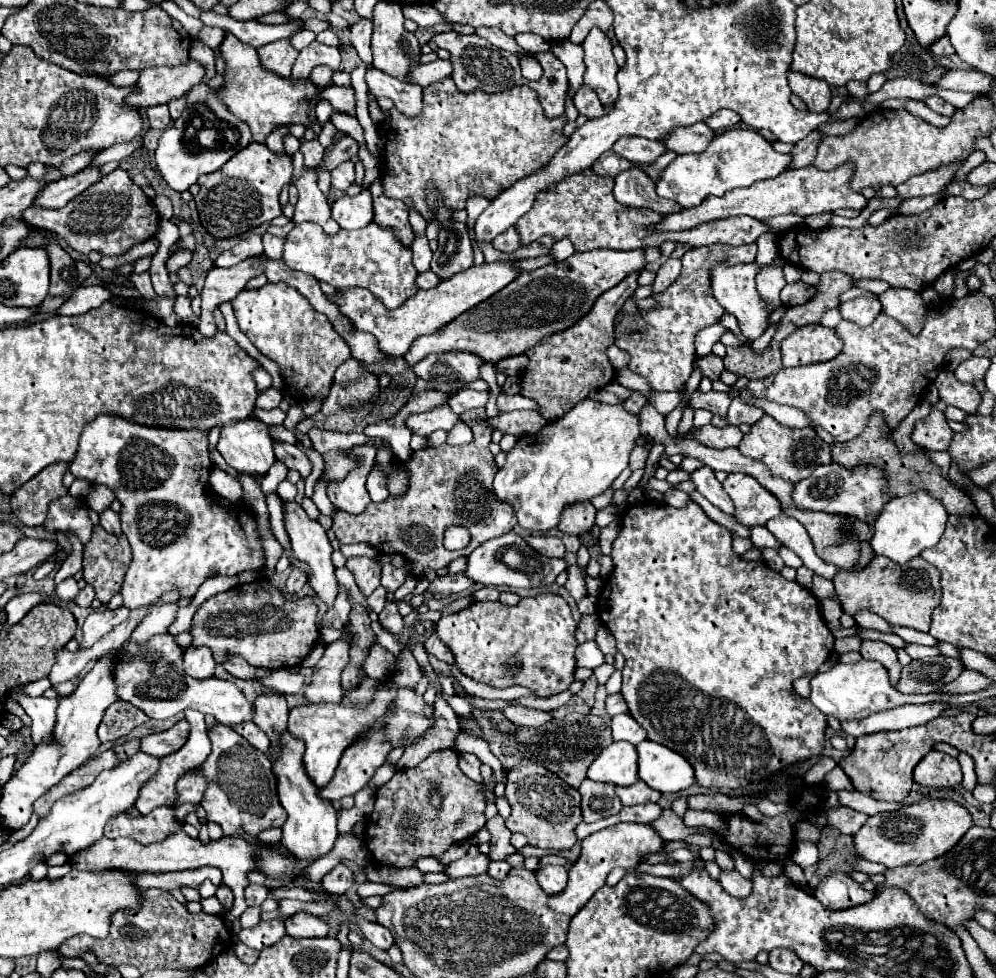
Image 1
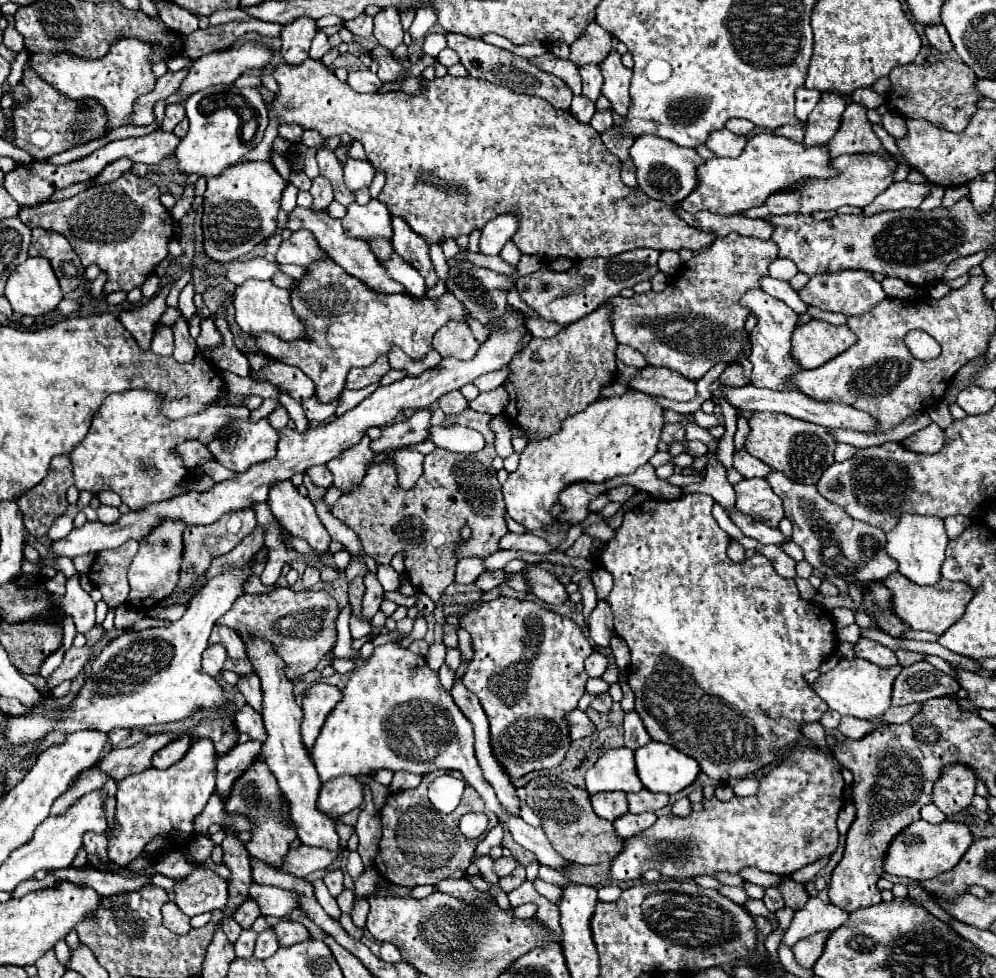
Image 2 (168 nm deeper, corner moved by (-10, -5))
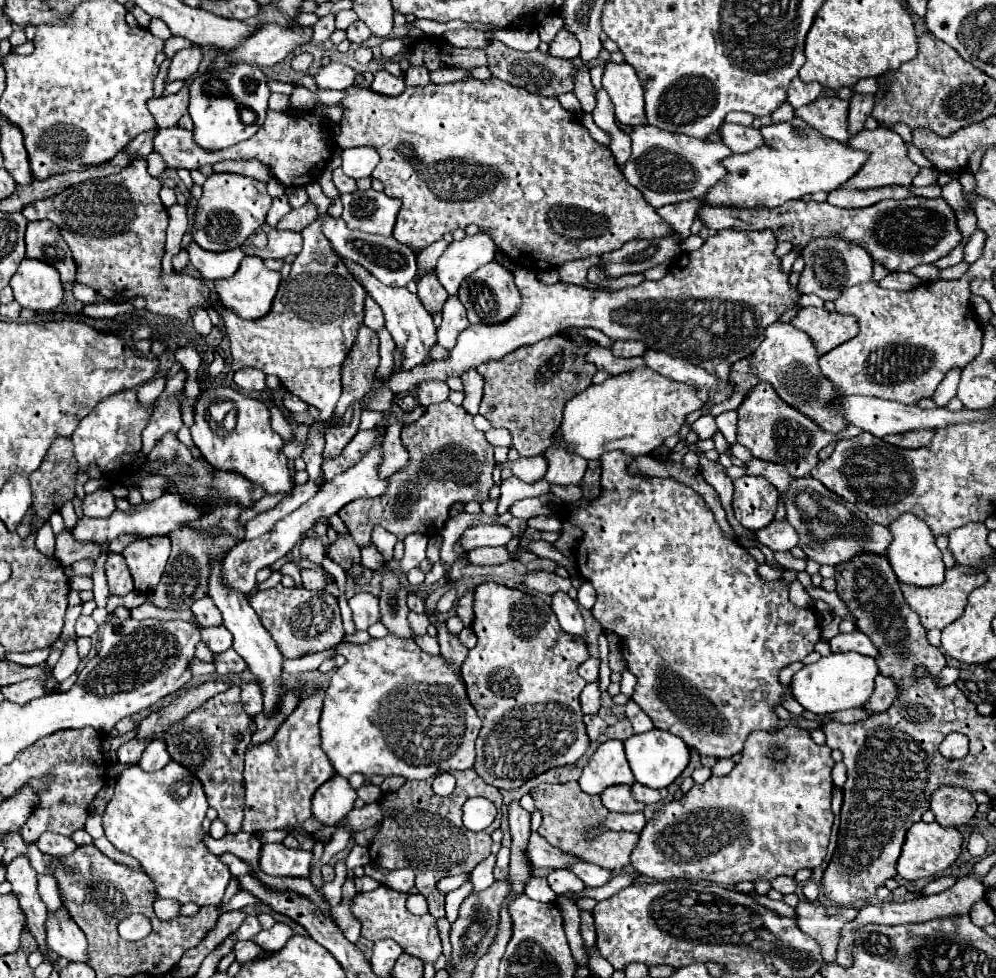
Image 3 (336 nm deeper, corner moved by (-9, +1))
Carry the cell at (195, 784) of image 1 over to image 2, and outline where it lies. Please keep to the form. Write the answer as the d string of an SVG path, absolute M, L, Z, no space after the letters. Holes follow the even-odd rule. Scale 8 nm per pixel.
M244 742L234 746L230 752L222 754L218 758L218 784L216 784L216 794L224 796L228 794L232 782L242 774L242 770L248 768L248 762L252 758L260 756L260 742Z

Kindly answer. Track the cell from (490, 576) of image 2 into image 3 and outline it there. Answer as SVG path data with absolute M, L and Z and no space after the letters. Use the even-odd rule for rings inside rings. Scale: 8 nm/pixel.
M551 572L527 574L525 584L531 590L537 590L537 592L543 592L543 594L549 594L549 596L553 596L555 592L561 592L561 590L567 592L571 588L571 580L569 578L561 578L561 576L551 574Z

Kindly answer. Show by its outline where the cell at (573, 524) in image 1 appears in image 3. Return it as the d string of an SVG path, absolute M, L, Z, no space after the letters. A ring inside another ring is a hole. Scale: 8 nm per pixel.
M561 440L551 442L551 446L545 452L545 460L547 460L545 480L551 484L561 484L561 486L579 484L587 470L587 460L567 452Z

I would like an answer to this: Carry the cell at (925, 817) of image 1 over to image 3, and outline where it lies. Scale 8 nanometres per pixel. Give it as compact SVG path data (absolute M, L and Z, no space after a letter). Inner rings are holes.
M925 822L913 824L907 832L907 838L905 838L899 862L897 862L899 876L905 878L905 880L923 880L923 878L931 878L931 876L943 872L961 854L961 844L963 844L963 836L955 828L943 828L935 822L931 822L931 824L925 824Z

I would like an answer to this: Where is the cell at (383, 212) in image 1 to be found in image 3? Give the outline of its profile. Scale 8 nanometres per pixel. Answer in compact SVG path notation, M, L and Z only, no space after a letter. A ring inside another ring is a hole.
M433 270L429 274L425 274L423 278L419 278L417 290L419 290L417 296L419 296L419 300L423 302L423 306L425 306L425 310L429 314L441 312L445 300L449 298L447 290L439 284L439 280L435 280L435 272Z

